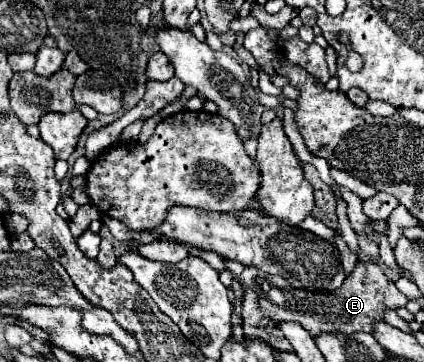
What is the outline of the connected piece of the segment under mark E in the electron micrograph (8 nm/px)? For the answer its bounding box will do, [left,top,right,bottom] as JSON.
[235,261,407,337]

